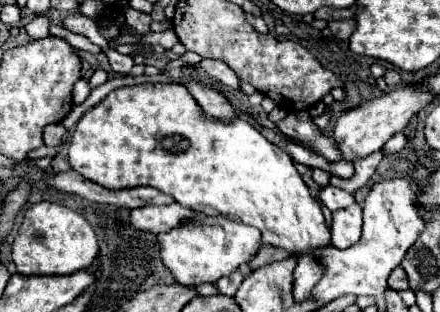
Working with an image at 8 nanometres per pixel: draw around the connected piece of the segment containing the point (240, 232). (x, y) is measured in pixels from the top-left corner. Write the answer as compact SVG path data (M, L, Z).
M230 218L212 220L212 224L200 224L198 220L180 222L170 232L158 234L160 258L166 268L172 272L174 280L184 286L196 286L204 282L216 282L222 276L228 276L236 268L244 266L252 254L260 248L260 232L254 226L234 222Z

